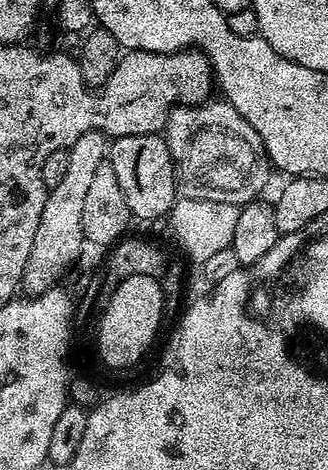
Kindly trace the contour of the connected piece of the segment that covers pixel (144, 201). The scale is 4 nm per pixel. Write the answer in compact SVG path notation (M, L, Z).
M161 134L112 139L109 143L107 164L115 168L119 192L123 192L123 200L134 219L161 217L164 219L170 213L179 195L169 145Z

